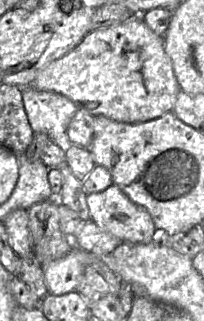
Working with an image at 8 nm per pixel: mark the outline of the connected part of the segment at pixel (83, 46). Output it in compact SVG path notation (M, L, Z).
M133 16L118 25L90 31L67 54L40 70L31 86L65 96L79 108L85 108L93 117L105 116L123 123L145 122L172 112L177 94L181 91L171 60L164 49L164 37L154 33L141 16Z

